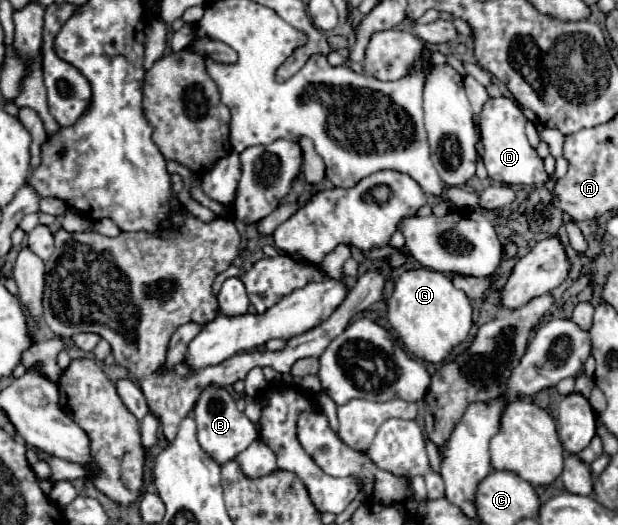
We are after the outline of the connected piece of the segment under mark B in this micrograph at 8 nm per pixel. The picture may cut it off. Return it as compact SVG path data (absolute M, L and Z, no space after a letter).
M208 385L200 393L194 407L194 419L198 425L198 443L216 463L232 461L240 451L244 451L258 437L256 427L250 423L250 419L242 411L236 409L234 397L224 387Z

